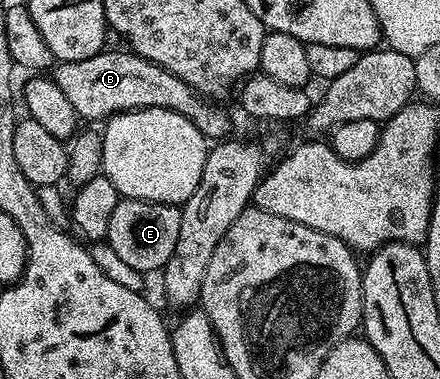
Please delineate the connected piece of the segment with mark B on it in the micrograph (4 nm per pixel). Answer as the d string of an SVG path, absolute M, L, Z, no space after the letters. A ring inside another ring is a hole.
M104 51L89 59L58 62L53 69L53 78L57 87L61 87L62 94L69 99L77 117L84 122L103 123L116 113L137 109L168 109L177 115L185 115L185 119L189 119L189 123L193 123L205 138L223 139L230 134L227 132L231 129L231 117L219 106L222 104L212 103L202 93L189 87L189 83L165 71L165 67L157 67L157 63L130 51Z

